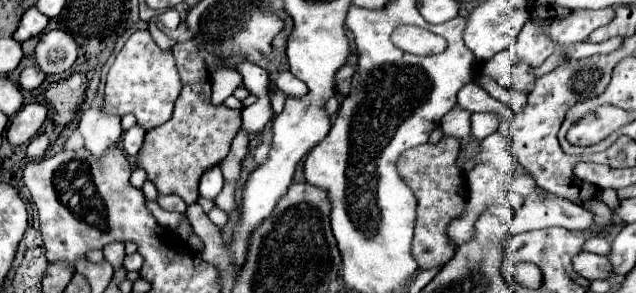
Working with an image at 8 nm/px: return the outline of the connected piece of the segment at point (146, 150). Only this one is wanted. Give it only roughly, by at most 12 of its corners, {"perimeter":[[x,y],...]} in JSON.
{"perimeter":[[192,40],[172,54],[182,92],[146,132],[138,166],[160,194],[198,200],[242,112],[210,104]]}

